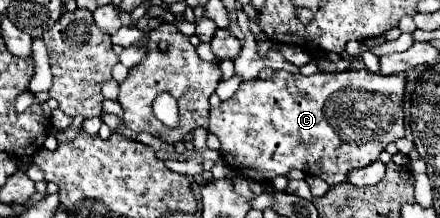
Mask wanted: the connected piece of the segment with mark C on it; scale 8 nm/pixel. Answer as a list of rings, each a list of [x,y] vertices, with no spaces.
[[[277,71],[267,81],[241,83],[231,99],[223,101],[219,107],[211,107],[207,129],[221,141],[221,157],[245,179],[265,183],[277,175],[287,175],[291,169],[299,169],[307,175],[321,177],[327,185],[339,185],[347,181],[351,169],[371,165],[379,159],[385,145],[403,137],[403,91],[403,73],[383,77],[371,71],[341,71],[303,77]]]

